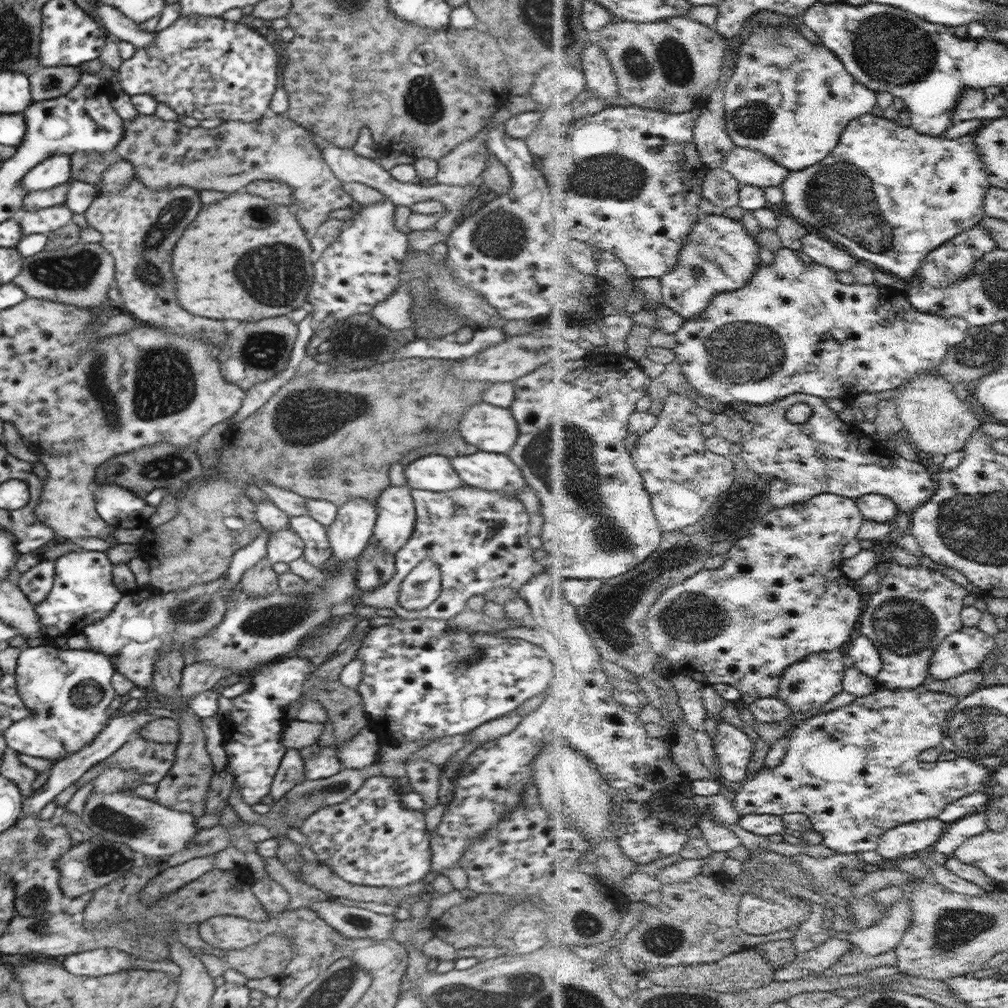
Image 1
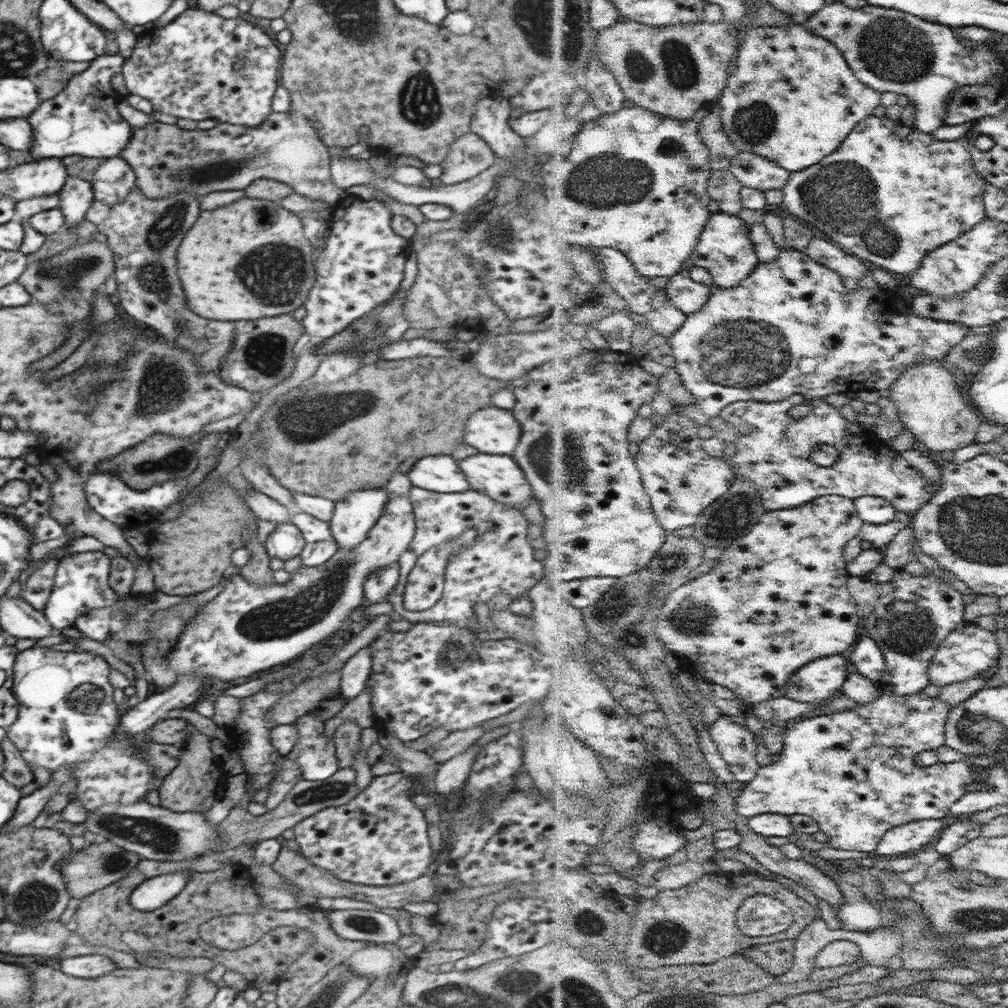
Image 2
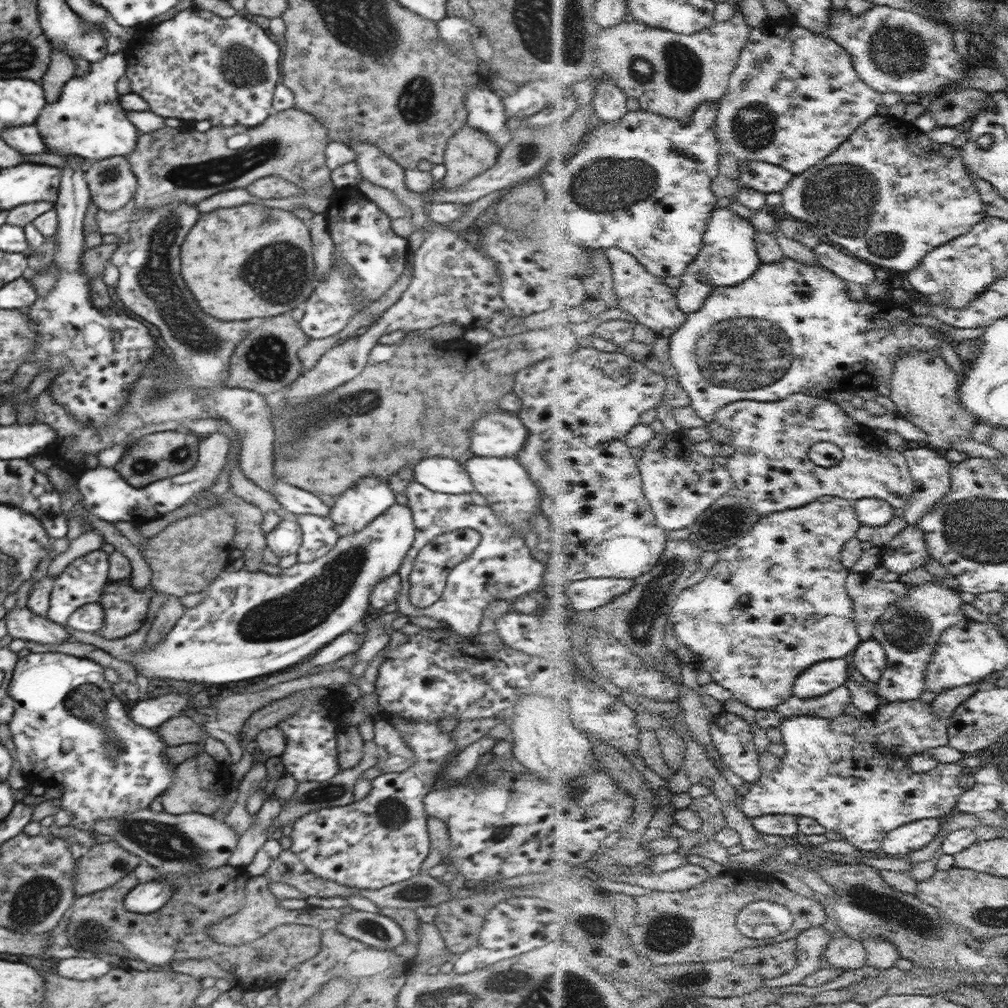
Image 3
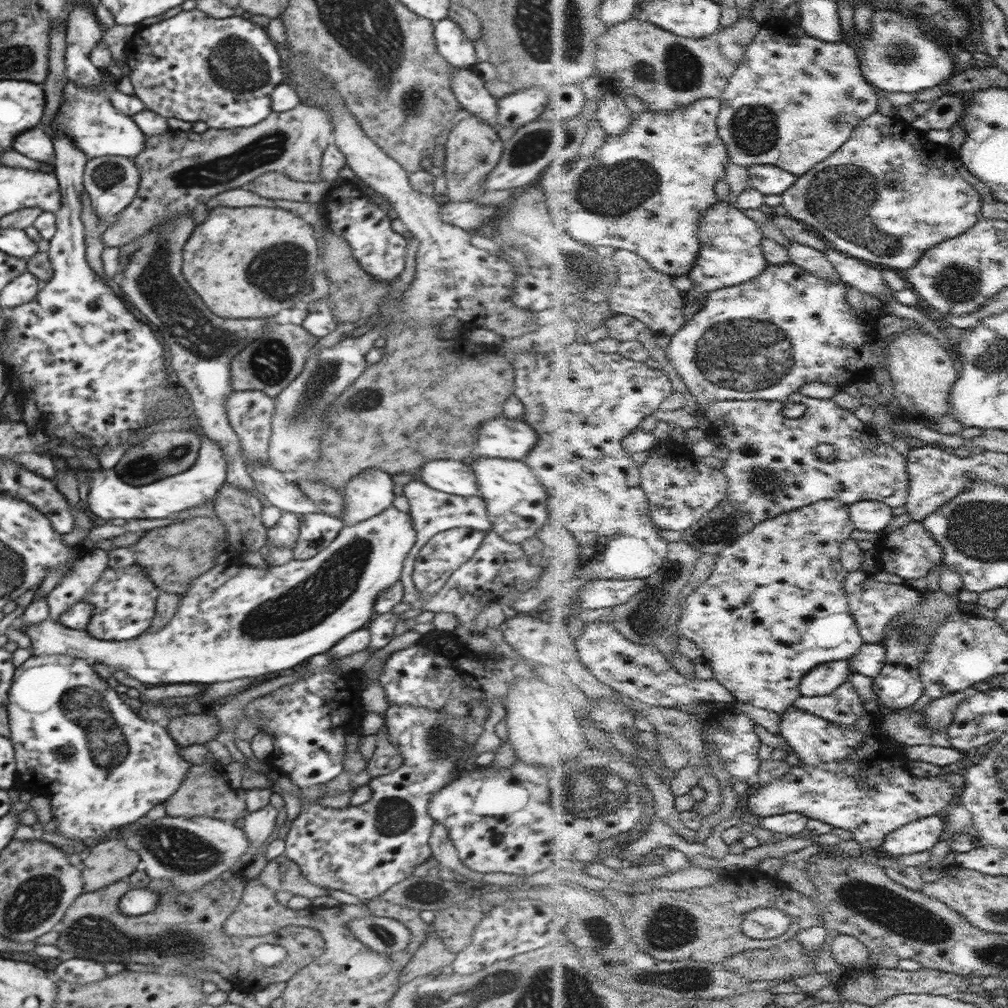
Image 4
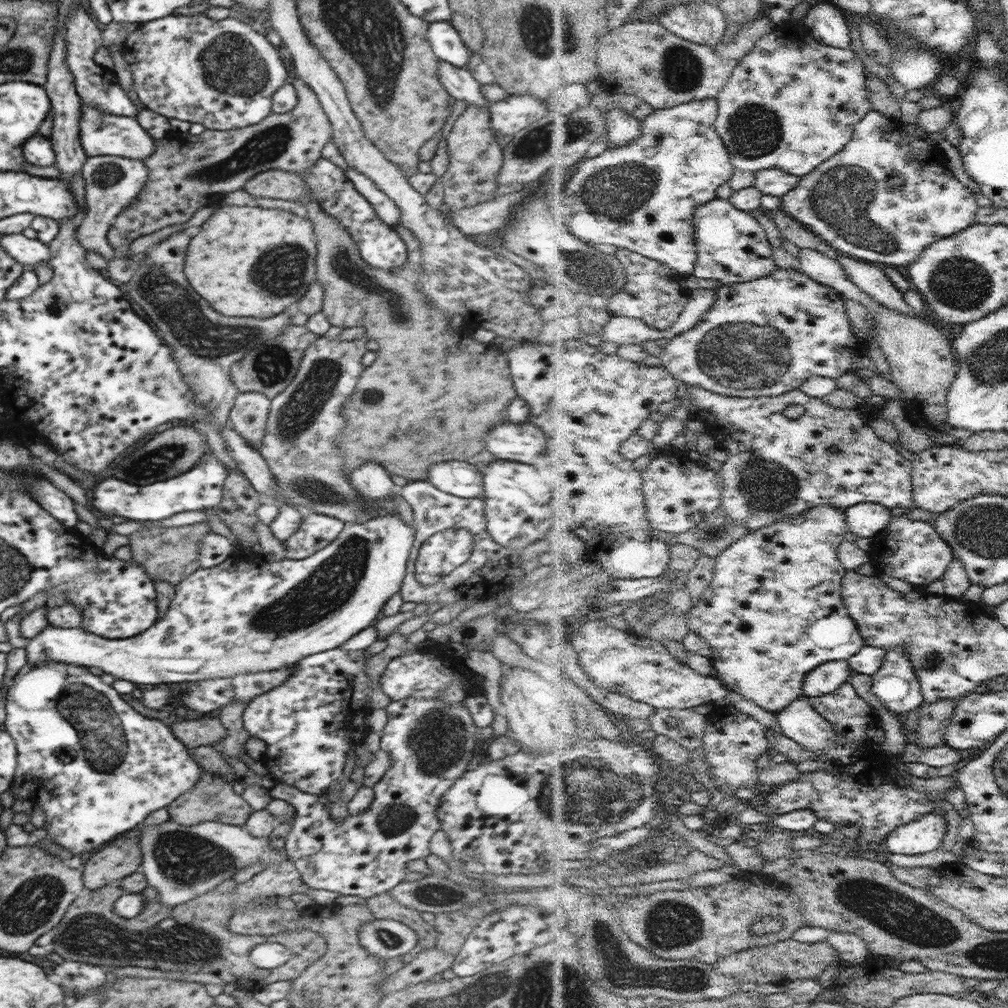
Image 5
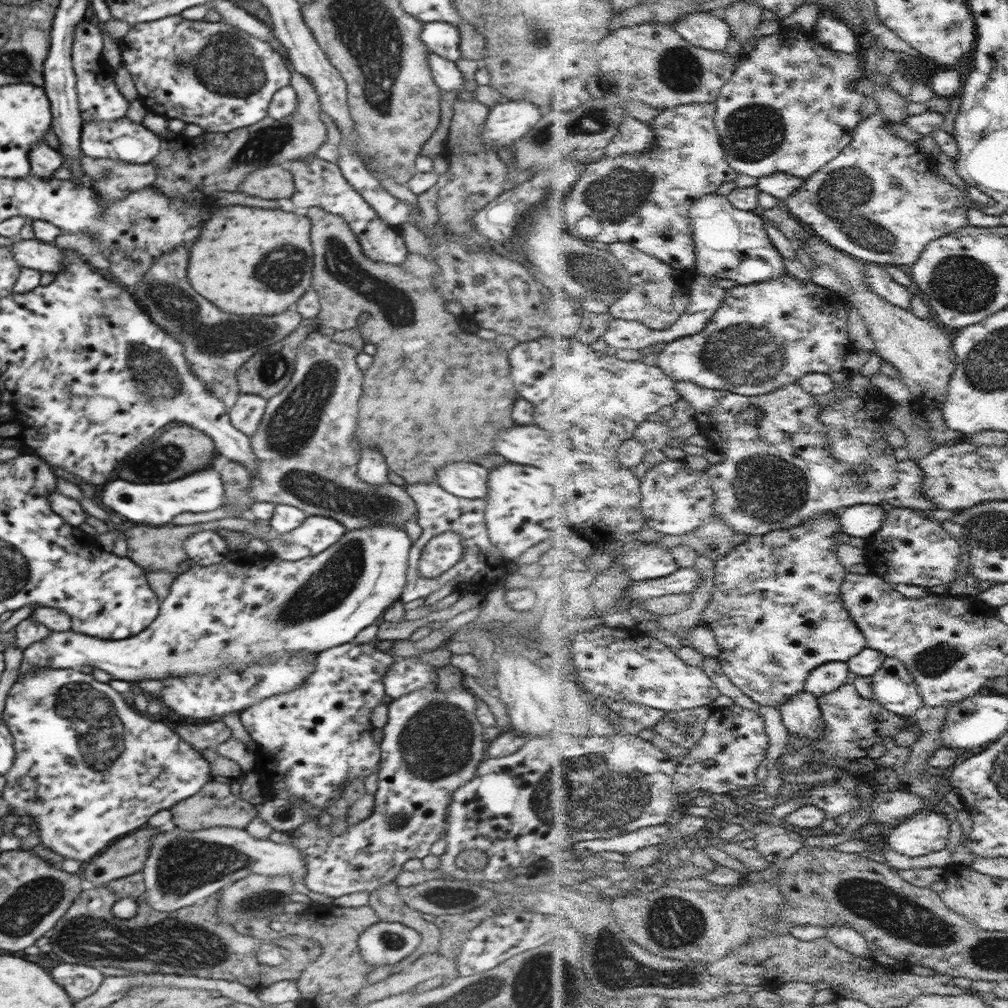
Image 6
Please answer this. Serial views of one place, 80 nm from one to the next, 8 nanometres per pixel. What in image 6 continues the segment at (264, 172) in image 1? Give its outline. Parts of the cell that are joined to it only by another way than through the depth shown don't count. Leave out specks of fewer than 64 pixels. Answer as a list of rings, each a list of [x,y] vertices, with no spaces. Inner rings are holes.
[[[292,72],[289,86],[296,91],[298,106],[292,116],[279,122],[268,116],[252,126],[227,133],[204,131],[197,138],[178,134],[176,139],[178,145],[181,144],[180,148],[173,152],[162,148],[151,160],[157,166],[157,177],[151,186],[170,198],[182,197],[191,203],[201,204],[212,192],[234,192],[236,186],[253,170],[272,165],[286,167],[293,160],[307,159],[310,155],[314,157],[328,136],[326,125],[319,117],[319,94],[310,80],[298,72]]]

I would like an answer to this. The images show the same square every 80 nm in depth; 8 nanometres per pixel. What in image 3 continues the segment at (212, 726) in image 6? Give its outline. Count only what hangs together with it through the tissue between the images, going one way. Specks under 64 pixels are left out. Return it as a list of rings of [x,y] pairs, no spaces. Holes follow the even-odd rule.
[[[179,713],[166,715],[166,720],[158,726],[158,730],[162,740],[168,746],[203,743],[208,736],[202,723],[195,722],[191,717]]]

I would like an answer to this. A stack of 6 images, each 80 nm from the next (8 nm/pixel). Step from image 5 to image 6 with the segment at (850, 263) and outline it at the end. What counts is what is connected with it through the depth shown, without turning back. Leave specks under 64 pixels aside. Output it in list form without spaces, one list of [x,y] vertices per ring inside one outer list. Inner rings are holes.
[[[867,263],[867,279],[870,288],[879,293],[884,299],[902,308],[912,308],[914,294],[906,288],[906,285],[898,282],[888,268],[884,268],[878,263]]]

